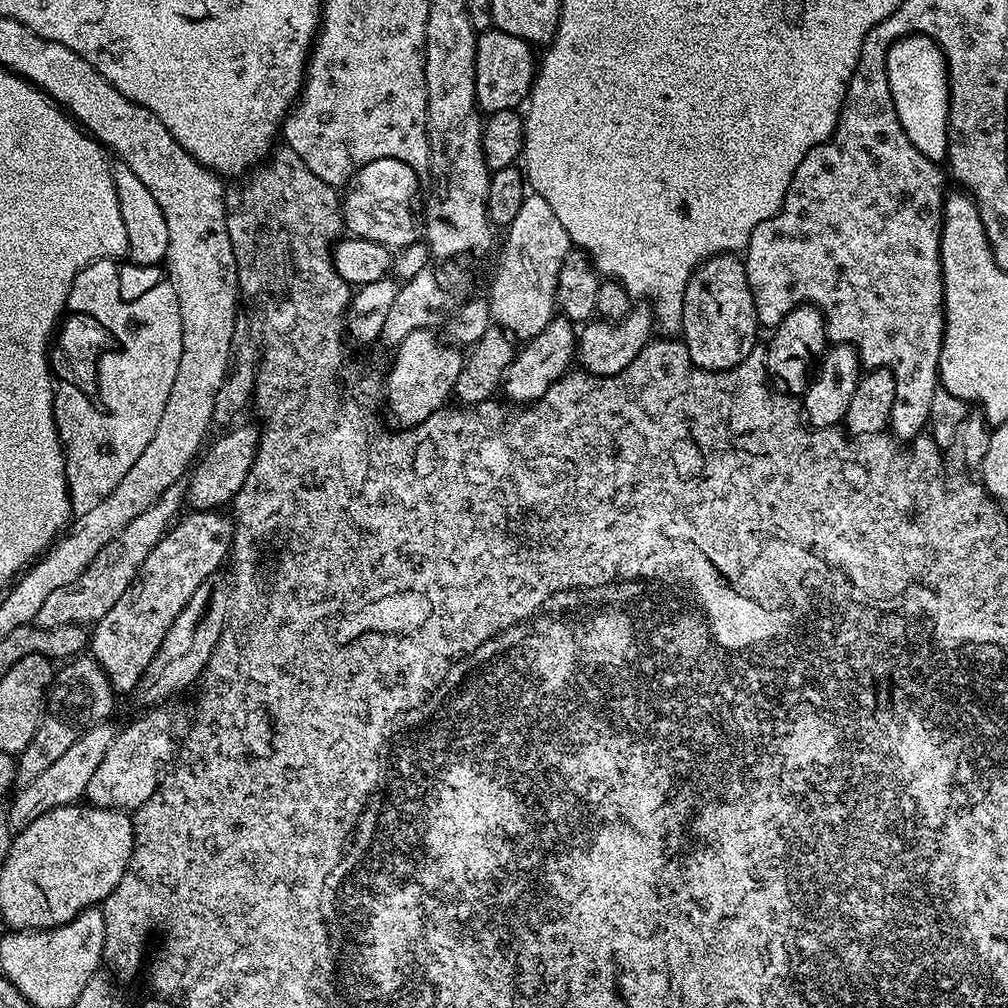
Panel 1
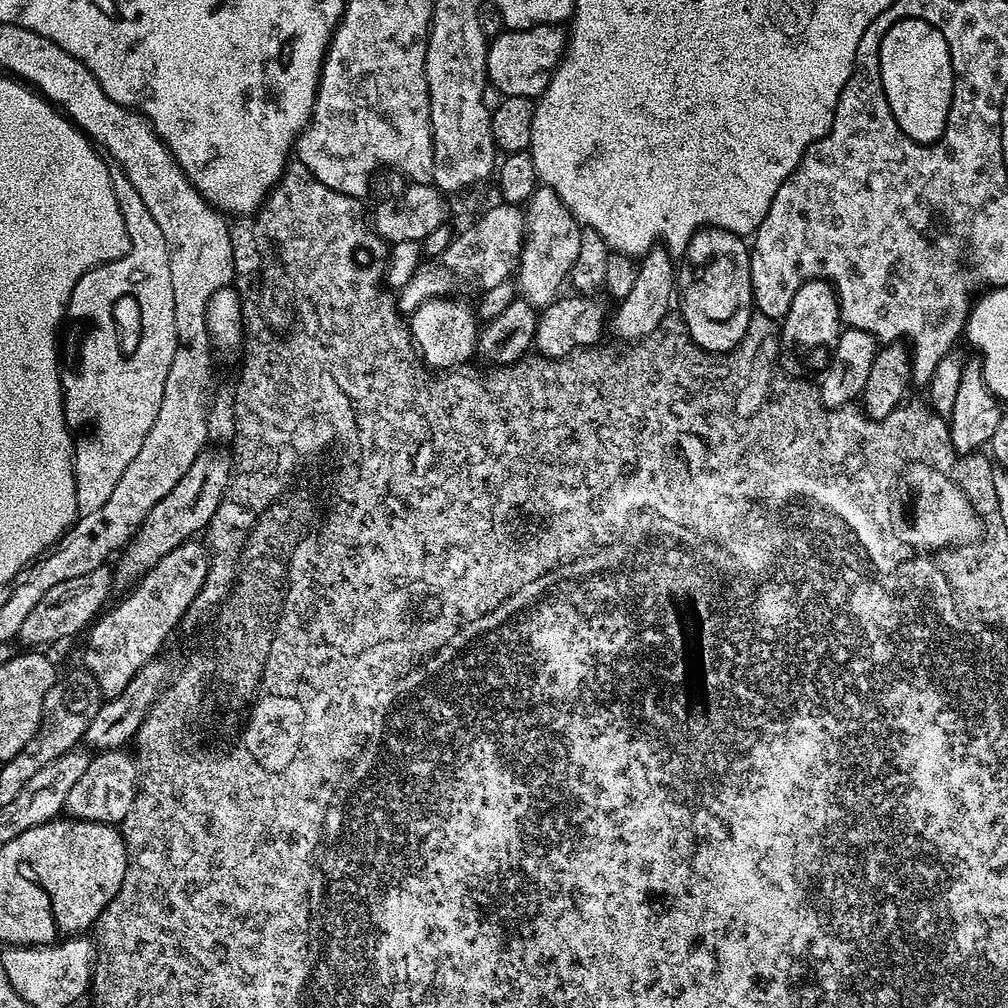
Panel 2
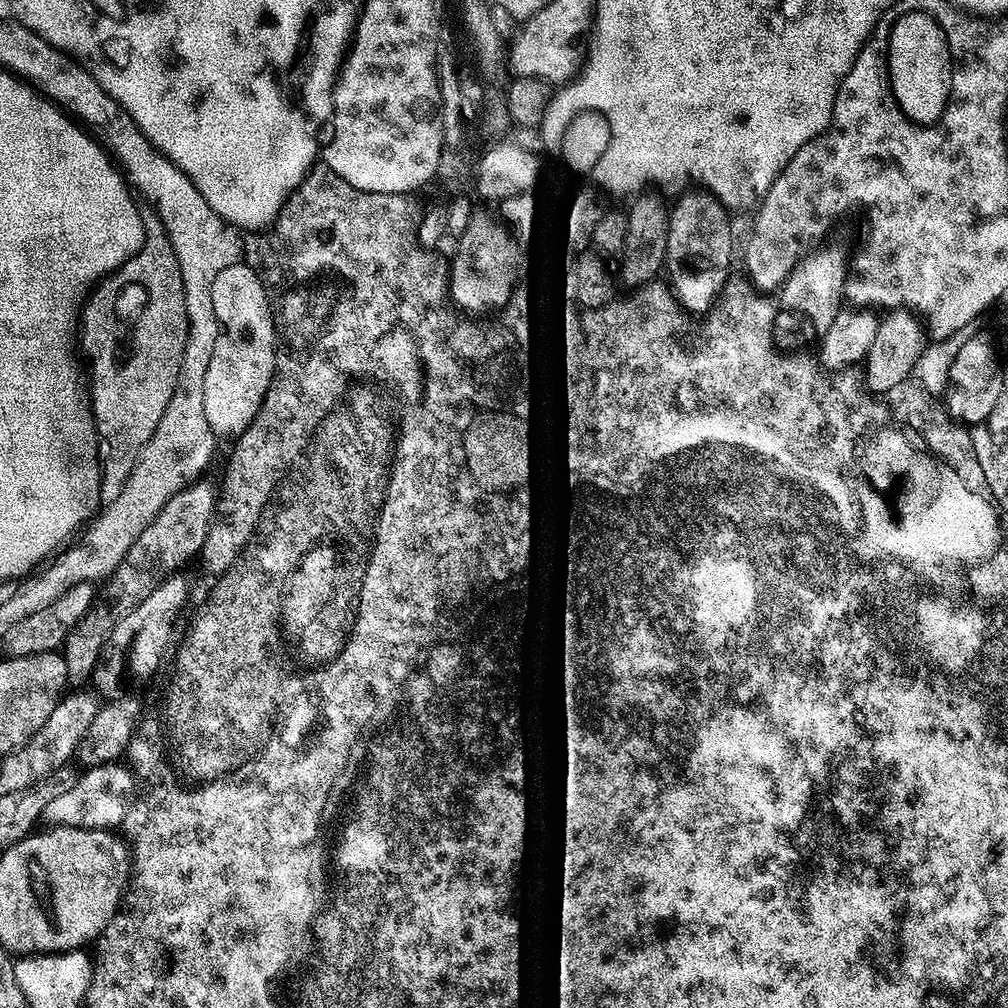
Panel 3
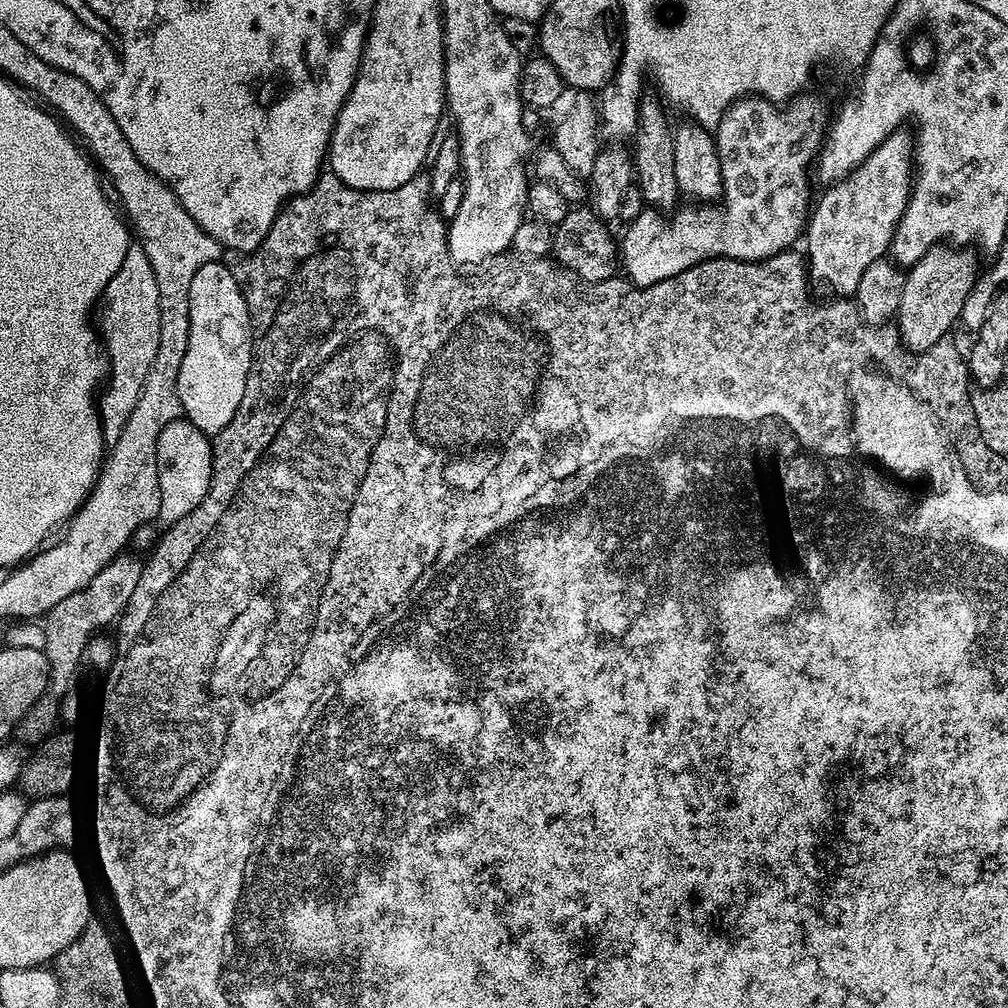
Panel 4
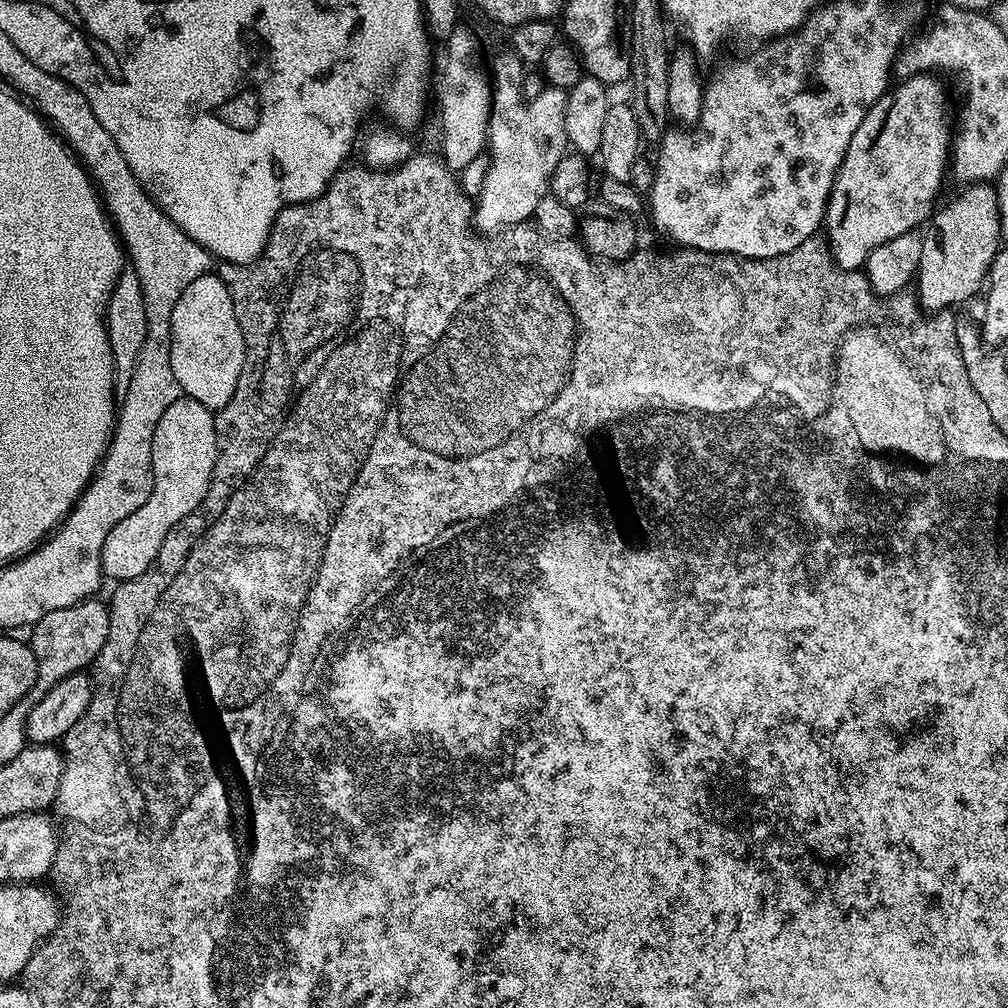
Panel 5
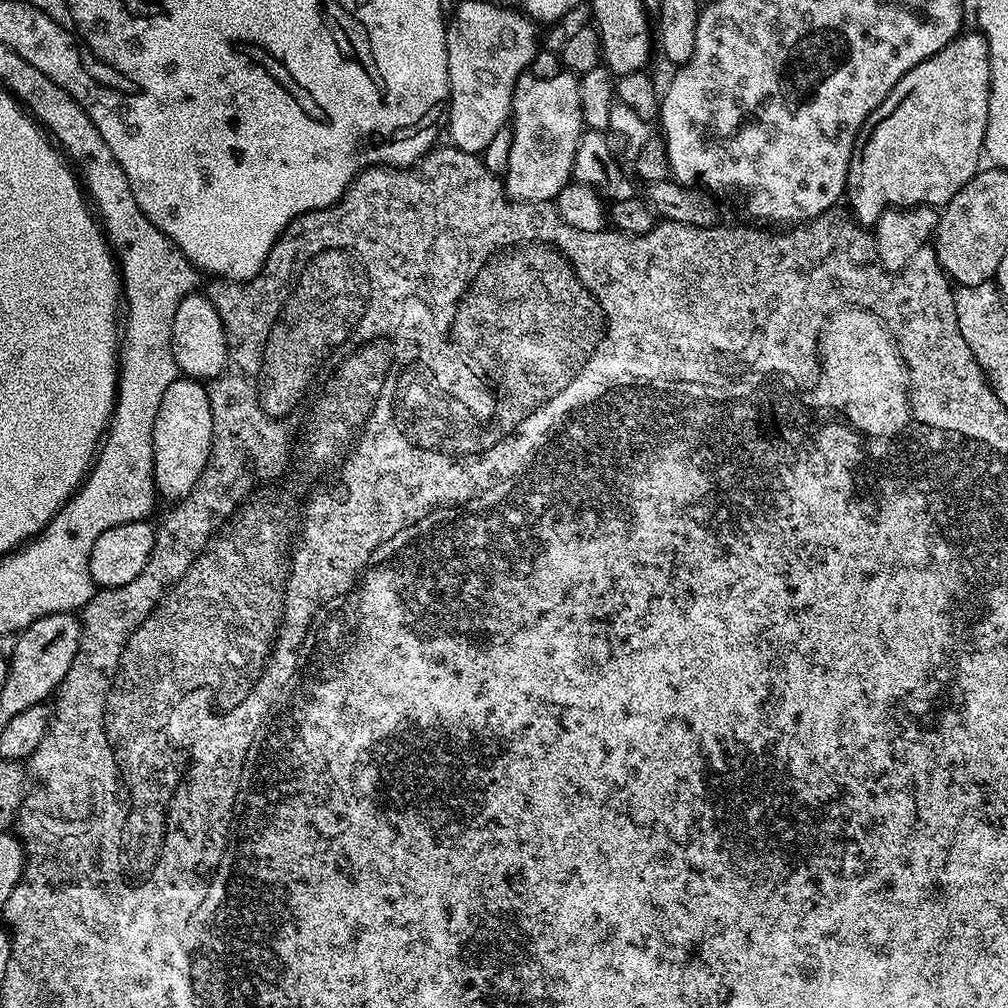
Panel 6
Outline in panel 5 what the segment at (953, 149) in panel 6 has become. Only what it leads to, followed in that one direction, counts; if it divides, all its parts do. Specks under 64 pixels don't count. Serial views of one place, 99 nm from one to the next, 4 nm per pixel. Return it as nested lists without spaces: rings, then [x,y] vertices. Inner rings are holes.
[[[932,74],[909,76],[899,81],[900,85],[893,87],[890,94],[885,94],[880,101],[872,107],[862,118],[862,126],[854,130],[854,138],[850,138],[850,146],[846,150],[846,158],[836,175],[836,181],[832,187],[832,193],[828,199],[828,209],[825,211],[823,227],[827,230],[826,239],[832,250],[832,257],[836,259],[839,268],[845,268],[847,272],[855,272],[863,269],[868,263],[868,255],[882,242],[890,242],[890,238],[898,238],[898,234],[919,229],[929,219],[934,205],[937,203],[936,195],[940,192],[940,183],[946,180],[946,169],[950,164],[950,131],[948,132],[948,112],[944,109],[944,88],[939,84],[937,77]]]

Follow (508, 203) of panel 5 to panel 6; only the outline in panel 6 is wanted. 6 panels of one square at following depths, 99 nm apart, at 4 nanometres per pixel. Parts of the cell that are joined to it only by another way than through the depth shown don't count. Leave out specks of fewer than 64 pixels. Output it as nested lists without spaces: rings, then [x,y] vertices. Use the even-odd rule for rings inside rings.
[[[559,71],[553,76],[520,76],[512,91],[512,145],[508,170],[502,176],[511,199],[552,202],[572,180],[574,154],[578,150],[580,135],[586,129],[582,118],[580,81],[574,72]]]

